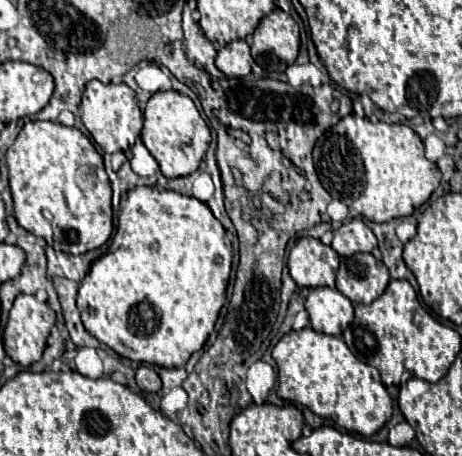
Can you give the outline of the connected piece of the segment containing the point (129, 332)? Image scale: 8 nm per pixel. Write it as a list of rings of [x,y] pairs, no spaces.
[[[134,187],[132,191],[128,191],[126,199],[120,205],[120,213],[118,213],[118,227],[114,233],[114,241],[110,241],[108,253],[104,257],[100,257],[92,269],[88,271],[88,275],[84,277],[78,289],[78,311],[82,315],[82,323],[86,327],[86,331],[90,335],[94,335],[100,343],[108,345],[110,349],[114,349],[118,355],[132,359],[132,361],[140,361],[140,363],[148,363],[148,365],[160,365],[164,369],[176,369],[188,363],[188,359],[192,357],[194,351],[202,349],[210,331],[214,329],[214,323],[218,319],[218,313],[224,305],[226,299],[226,289],[230,279],[230,265],[232,265],[232,245],[230,239],[226,237],[226,229],[222,227],[222,223],[212,215],[210,207],[202,201],[198,201],[196,197],[186,197],[180,195],[176,191],[170,189],[156,189],[156,187]]]

